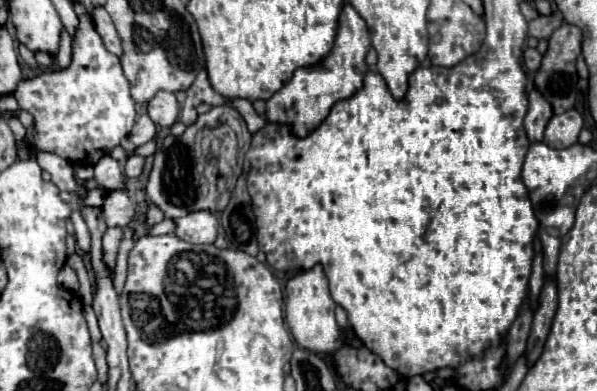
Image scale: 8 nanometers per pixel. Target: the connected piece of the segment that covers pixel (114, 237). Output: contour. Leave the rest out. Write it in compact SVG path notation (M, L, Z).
M108 227L103 236L103 246L101 248L103 248L105 266L109 268L109 272L113 272L113 268L115 268L115 256L117 256L117 248L120 246L122 237L123 229L119 227Z

